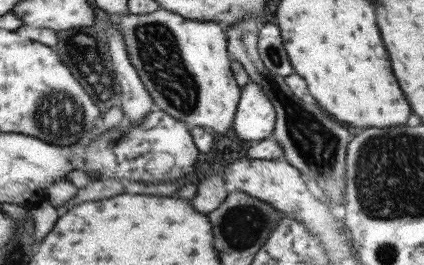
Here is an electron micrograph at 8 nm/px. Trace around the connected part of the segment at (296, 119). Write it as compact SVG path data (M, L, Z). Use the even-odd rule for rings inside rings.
M248 17L242 19L233 27L225 27L229 38L228 51L231 59L240 60L240 63L248 72L248 79L254 84L260 85L267 97L272 101L276 111L276 123L271 137L280 144L284 159L294 166L299 173L304 173L308 179L314 179L316 185L322 190L330 203L340 205L345 191L345 165L344 161L346 147L351 139L346 126L334 120L316 103L306 103L296 97L280 75L270 73L264 63L260 61L256 53L256 37L258 27L256 19Z

